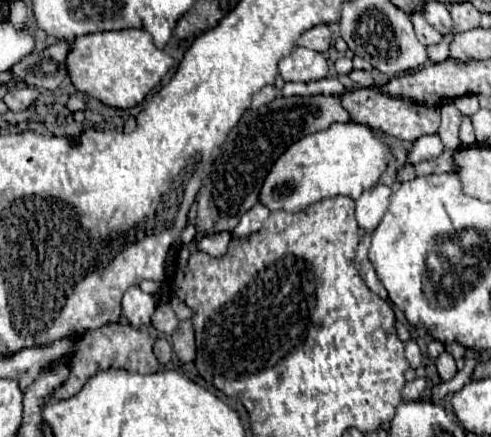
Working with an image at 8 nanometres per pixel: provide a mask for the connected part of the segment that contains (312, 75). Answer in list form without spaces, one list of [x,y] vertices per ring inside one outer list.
[[[297,46],[287,58],[279,62],[279,74],[285,82],[311,82],[321,80],[329,72],[325,58],[309,48]]]

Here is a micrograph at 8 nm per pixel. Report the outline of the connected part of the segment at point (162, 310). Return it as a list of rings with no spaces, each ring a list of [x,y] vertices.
[[[169,304],[157,306],[157,310],[155,310],[151,322],[153,322],[155,330],[157,330],[159,334],[167,336],[167,338],[171,336],[171,332],[173,332],[173,330],[177,328],[177,324],[179,324],[179,320],[177,320],[177,316],[175,316],[175,312],[171,310]]]

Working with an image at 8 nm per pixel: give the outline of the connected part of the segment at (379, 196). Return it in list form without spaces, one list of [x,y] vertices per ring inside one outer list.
[[[377,184],[375,188],[363,192],[363,196],[357,200],[357,208],[355,208],[355,218],[357,224],[365,230],[365,232],[373,232],[377,228],[377,224],[381,222],[383,214],[389,208],[391,202],[391,194],[393,190],[385,184]]]

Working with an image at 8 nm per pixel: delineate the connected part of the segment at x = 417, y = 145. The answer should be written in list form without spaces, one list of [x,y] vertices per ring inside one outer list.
[[[427,134],[421,136],[419,140],[413,142],[413,148],[409,150],[409,164],[419,164],[423,160],[435,160],[441,152],[443,152],[443,142],[439,138],[439,134]]]

